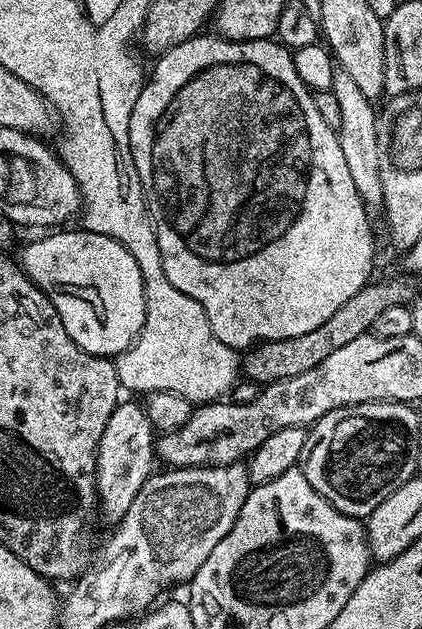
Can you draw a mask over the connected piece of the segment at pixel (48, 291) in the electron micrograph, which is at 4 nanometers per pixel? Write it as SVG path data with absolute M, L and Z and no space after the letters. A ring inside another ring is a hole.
M67 230L40 235L43 236L40 240L25 245L21 267L27 277L45 293L49 302L53 302L65 330L69 330L69 338L77 342L82 352L88 352L90 356L117 357L134 344L145 322L145 286L141 270L133 254L129 254L121 242L105 234L93 234L86 230L63 231Z

